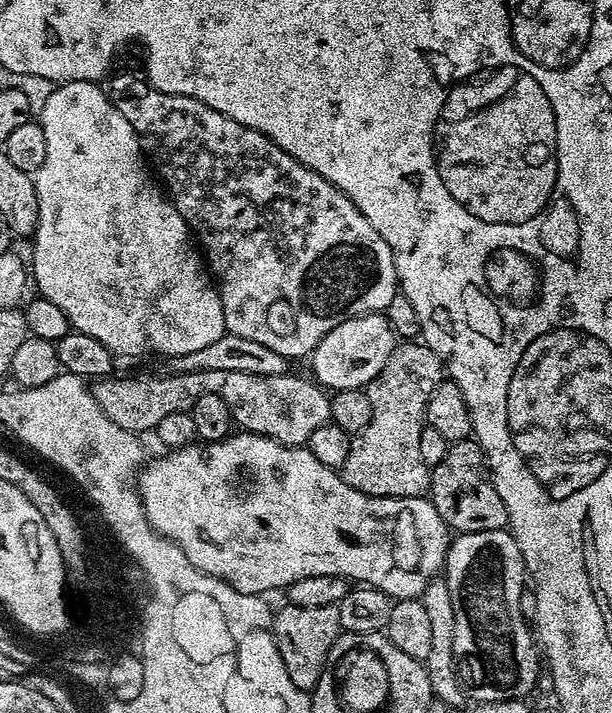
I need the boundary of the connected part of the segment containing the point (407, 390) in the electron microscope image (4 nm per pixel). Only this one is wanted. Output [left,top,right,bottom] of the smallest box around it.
[342,342,446,496]

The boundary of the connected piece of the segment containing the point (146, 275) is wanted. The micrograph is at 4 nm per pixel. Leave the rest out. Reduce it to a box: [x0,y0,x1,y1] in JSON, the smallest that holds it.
[30,80,226,358]

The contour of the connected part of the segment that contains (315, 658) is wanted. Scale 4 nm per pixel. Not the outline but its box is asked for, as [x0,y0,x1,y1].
[272,603,341,690]

